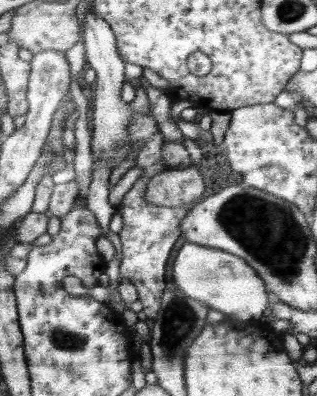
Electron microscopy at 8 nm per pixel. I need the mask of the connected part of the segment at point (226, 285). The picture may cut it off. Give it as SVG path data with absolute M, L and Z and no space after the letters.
M184 241L173 258L171 284L178 285L186 297L222 312L227 318L232 315L234 320L259 320L262 311L270 307L264 282L263 278L256 275L252 265L244 258L228 253L228 250Z

